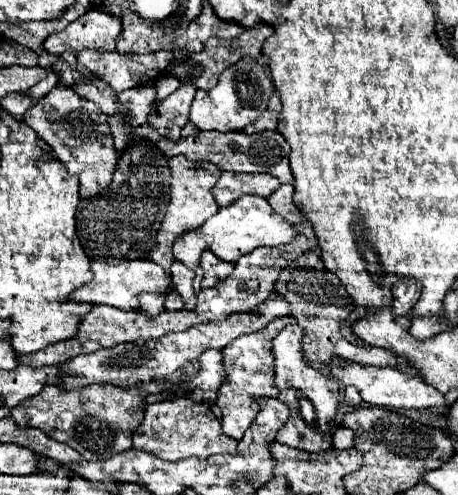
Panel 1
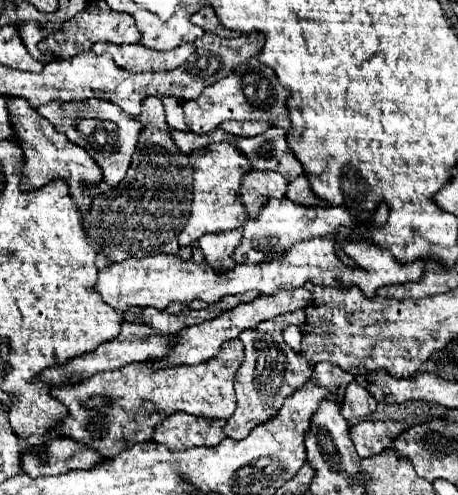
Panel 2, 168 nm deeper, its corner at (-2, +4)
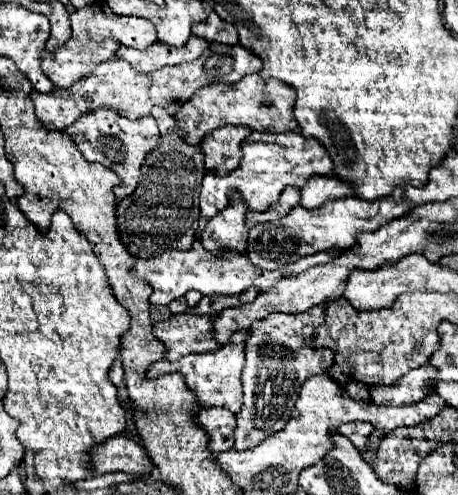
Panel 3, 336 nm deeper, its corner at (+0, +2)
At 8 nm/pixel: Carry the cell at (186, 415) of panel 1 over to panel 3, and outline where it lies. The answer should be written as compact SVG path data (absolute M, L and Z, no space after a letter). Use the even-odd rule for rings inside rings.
M206 407L198 413L196 421L210 435L210 451L214 455L232 449L236 429L236 417L232 411L222 407Z

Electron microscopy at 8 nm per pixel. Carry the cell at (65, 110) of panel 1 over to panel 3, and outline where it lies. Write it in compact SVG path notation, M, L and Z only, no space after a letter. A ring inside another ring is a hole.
M122 115L122 133L116 133L116 139L106 139L102 145L100 145L100 151L94 151L94 147L90 143L86 143L82 137L76 135L76 145L80 147L82 155L88 159L88 161L98 161L102 163L104 167L112 169L116 175L122 177L122 185L116 187L116 197L118 199L124 199L128 195L134 193L134 189L138 187L140 183L140 177L142 177L142 165L144 165L144 159L146 155L150 155L154 151L154 147L160 145L160 133L158 133L158 127L156 127L156 121L152 117L142 117L142 119L134 119L130 121L126 115Z

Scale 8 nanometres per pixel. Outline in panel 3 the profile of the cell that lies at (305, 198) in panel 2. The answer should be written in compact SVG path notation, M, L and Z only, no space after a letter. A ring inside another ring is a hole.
M312 177L304 185L302 193L302 207L320 207L329 200L353 196L355 189L350 185L340 183L336 177Z

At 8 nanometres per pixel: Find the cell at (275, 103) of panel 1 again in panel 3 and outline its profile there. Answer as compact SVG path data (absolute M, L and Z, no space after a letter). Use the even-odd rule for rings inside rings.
M220 127L202 141L206 169L216 175L232 173L242 161L242 141L250 135L246 127Z

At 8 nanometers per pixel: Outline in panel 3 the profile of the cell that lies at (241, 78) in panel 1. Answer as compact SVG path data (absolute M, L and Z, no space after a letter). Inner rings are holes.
M252 73L234 85L208 85L198 89L174 117L178 121L178 127L186 131L186 139L192 145L198 145L208 133L224 125L242 125L260 133L282 133L296 129L292 111L294 99L296 91L292 91L292 87L284 85L278 79L262 79L258 73Z

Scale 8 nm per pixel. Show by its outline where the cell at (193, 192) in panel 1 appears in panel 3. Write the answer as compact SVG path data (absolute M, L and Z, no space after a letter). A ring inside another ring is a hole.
M284 131L276 135L268 133L250 133L250 139L244 141L242 147L242 163L236 171L220 177L220 175L210 175L206 173L202 181L202 191L200 191L200 211L206 217L216 215L226 207L228 201L228 189L234 187L238 193L244 197L248 207L252 211L268 211L280 197L280 193L286 187L302 189L304 183L312 175L332 175L332 159L324 145L316 139L304 137L300 131Z

